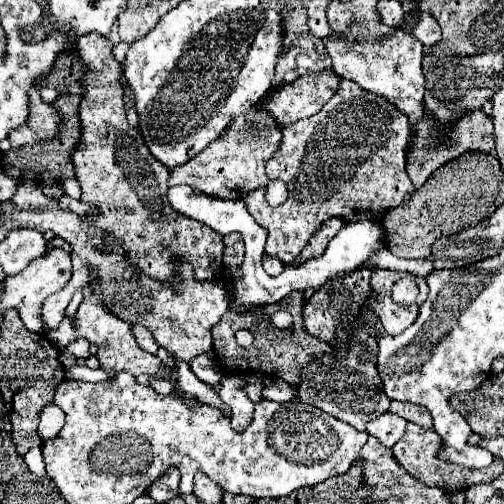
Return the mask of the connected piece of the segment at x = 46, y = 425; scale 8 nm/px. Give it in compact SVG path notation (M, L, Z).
M50 404L42 410L42 416L40 416L40 426L38 426L38 432L44 440L48 438L54 438L64 426L64 412L56 406L56 404Z

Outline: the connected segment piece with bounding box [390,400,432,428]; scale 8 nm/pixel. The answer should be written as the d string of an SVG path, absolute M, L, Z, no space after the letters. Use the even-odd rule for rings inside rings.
M396 400L396 402L390 404L390 412L402 416L408 422L420 424L424 428L432 428L432 416L430 416L430 412L426 408L422 408L422 406L418 406L418 404L398 404L398 400Z

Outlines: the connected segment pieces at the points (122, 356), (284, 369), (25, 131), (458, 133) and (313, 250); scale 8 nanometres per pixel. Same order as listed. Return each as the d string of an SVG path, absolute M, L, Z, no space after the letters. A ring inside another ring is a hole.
M88 286L84 300L78 306L76 316L64 318L56 332L49 332L46 336L52 344L59 347L58 349L65 348L70 342L78 338L86 338L90 344L96 344L98 360L100 360L102 368L110 370L110 372L126 370L126 372L132 372L134 376L140 376L140 374L150 376L150 374L158 372L158 368L160 368L158 356L152 356L152 354L138 348L136 338L132 334L132 326L120 320L118 316L112 316L112 312L102 304L102 290L98 286Z
M300 290L290 292L290 296L286 296L278 304L266 304L266 306L256 308L256 310L250 308L246 312L234 312L234 310L228 308L226 316L222 316L222 320L218 320L218 324L214 324L212 340L214 340L216 358L220 358L220 364L222 364L224 370L232 370L236 374L248 374L248 372L262 370L272 378L286 380L288 384L298 384L302 366L332 350L332 346L328 342L322 342L322 340L318 340L318 338L314 338L306 332L306 328L302 324L302 292ZM278 310L286 310L286 312L292 314L294 324L290 328L280 330L272 324L272 320L268 316L278 312ZM240 328L252 330L254 344L250 348L244 348L236 342L234 334Z
M30 90L30 118L24 126L10 132L8 138L12 142L12 148L50 142L60 136L60 124L62 124L60 112L52 108L52 104L44 102L38 90Z
M482 110L468 112L458 120L458 124L454 124L454 128L446 128L446 130L434 128L434 120L424 116L422 122L418 122L418 126L414 128L414 142L406 156L406 174L410 176L414 188L418 189L442 164L458 158L468 150L494 152L494 126L492 120Z
M338 216L334 218L334 220L328 220L326 224L322 224L322 228L318 228L318 232L312 236L312 240L306 244L306 248L298 254L298 260L294 260L294 264L290 264L290 266L300 266L302 262L306 262L306 260L310 260L310 258L316 258L316 256L320 256L324 250L326 250L326 246L328 246L328 242L332 240L332 236L336 234L336 232L340 232L340 228L344 226L344 220L338 220Z

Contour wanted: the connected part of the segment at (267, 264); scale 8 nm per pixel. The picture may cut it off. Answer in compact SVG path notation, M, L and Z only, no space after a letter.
M264 256L264 258L262 258L262 264L264 264L264 270L266 270L270 276L278 276L278 274L284 270L284 264L278 262L276 256Z

